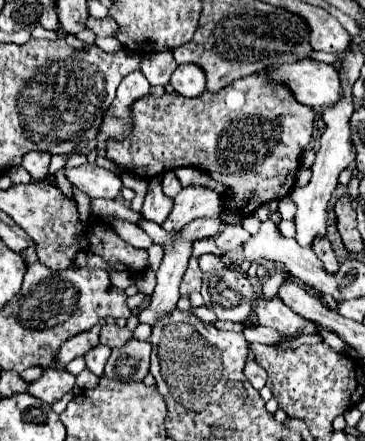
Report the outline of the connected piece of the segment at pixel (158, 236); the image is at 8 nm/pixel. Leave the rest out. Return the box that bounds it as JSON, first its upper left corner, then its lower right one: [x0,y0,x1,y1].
[138,217,222,327]

